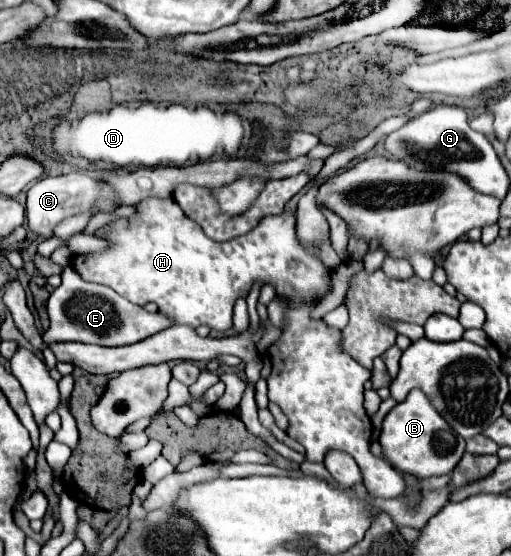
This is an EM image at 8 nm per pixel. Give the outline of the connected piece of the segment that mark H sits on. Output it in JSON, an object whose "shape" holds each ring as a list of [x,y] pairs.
{"shape":[[[144,200],[138,206],[138,214],[130,218],[130,230],[114,232],[102,238],[108,238],[114,246],[104,252],[94,254],[80,254],[74,256],[72,266],[74,270],[86,280],[110,286],[120,296],[128,298],[130,302],[144,306],[148,302],[156,302],[160,312],[174,318],[176,324],[188,324],[192,328],[198,328],[202,324],[210,326],[212,330],[225,332],[232,327],[234,302],[240,296],[246,296],[248,290],[256,280],[262,280],[264,284],[272,282],[276,286],[276,292],[284,296],[292,310],[286,316],[288,322],[282,328],[282,336],[276,344],[270,346],[272,356],[272,374],[268,376],[268,398],[270,402],[276,402],[282,412],[290,420],[288,434],[298,440],[306,448],[306,458],[310,462],[322,462],[328,450],[342,450],[354,456],[356,464],[360,466],[362,478],[366,488],[376,498],[398,498],[408,492],[404,478],[382,458],[374,458],[370,454],[370,438],[372,438],[372,422],[362,406],[364,402],[364,382],[370,378],[370,370],[362,368],[358,362],[354,362],[348,354],[342,350],[342,334],[340,330],[328,328],[322,320],[314,322],[310,318],[312,310],[312,294],[326,292],[328,288],[328,268],[316,260],[296,238],[296,216],[294,214],[276,214],[266,216],[262,222],[248,234],[238,236],[230,242],[214,242],[204,236],[202,228],[190,220],[180,206],[170,200]]]}

